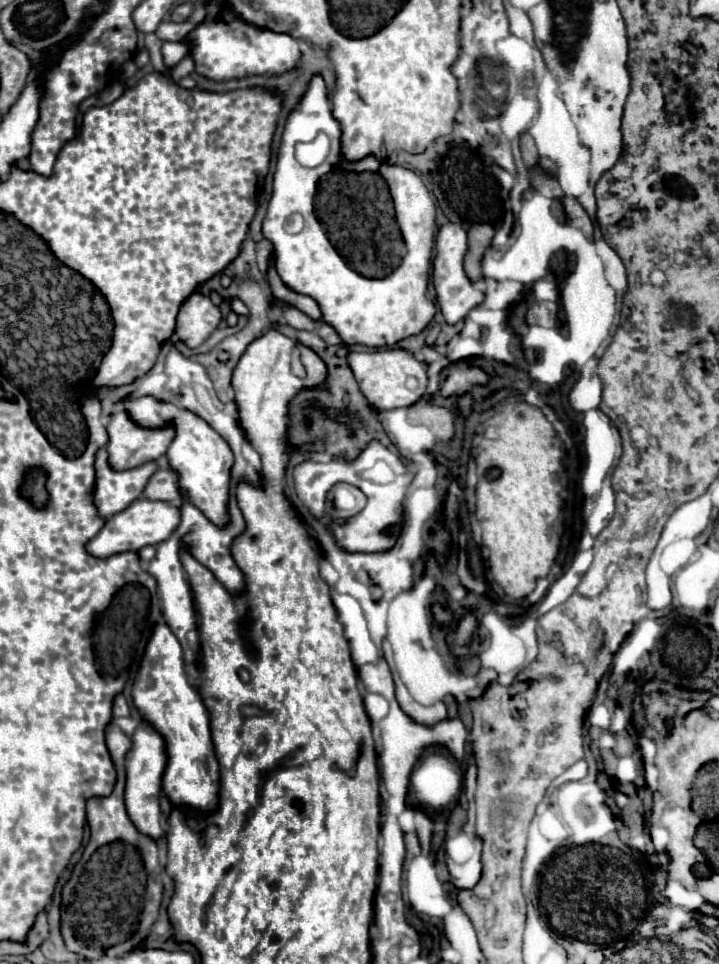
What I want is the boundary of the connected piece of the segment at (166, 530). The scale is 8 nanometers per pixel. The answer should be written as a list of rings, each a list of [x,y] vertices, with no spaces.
[[[138,498],[136,502],[132,502],[132,506],[108,518],[102,530],[92,540],[88,540],[86,550],[88,554],[96,558],[108,558],[120,552],[136,552],[144,546],[154,546],[166,540],[172,534],[172,530],[178,526],[178,522],[180,522],[180,510],[176,506],[168,502],[154,502],[154,500]]]

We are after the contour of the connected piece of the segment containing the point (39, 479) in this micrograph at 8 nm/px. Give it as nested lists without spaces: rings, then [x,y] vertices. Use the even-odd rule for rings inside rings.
[[[30,468],[20,486],[20,496],[26,498],[38,510],[42,510],[48,504],[46,480],[48,480],[48,472],[44,468]]]

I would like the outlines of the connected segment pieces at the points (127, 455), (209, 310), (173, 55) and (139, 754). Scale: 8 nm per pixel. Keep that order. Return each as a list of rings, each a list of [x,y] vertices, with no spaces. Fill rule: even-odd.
[[[114,404],[110,416],[108,416],[108,424],[106,424],[106,432],[108,432],[108,462],[112,462],[112,470],[130,470],[136,466],[142,466],[144,462],[154,462],[160,456],[166,454],[172,438],[174,438],[174,428],[160,428],[160,430],[148,430],[148,428],[140,428],[136,426],[122,404]]]
[[[194,290],[180,306],[176,336],[188,348],[198,348],[204,340],[208,340],[208,336],[218,328],[220,322],[222,322],[220,306],[216,306],[200,290]]]
[[[164,42],[162,44],[162,56],[168,68],[176,66],[186,54],[188,54],[188,46],[184,42]]]
[[[140,722],[132,736],[132,750],[126,756],[126,790],[124,790],[124,804],[126,812],[140,830],[140,834],[160,840],[164,836],[164,830],[160,826],[160,786],[162,786],[162,772],[166,766],[166,752],[164,752],[164,740],[160,734],[156,734],[146,722]]]

